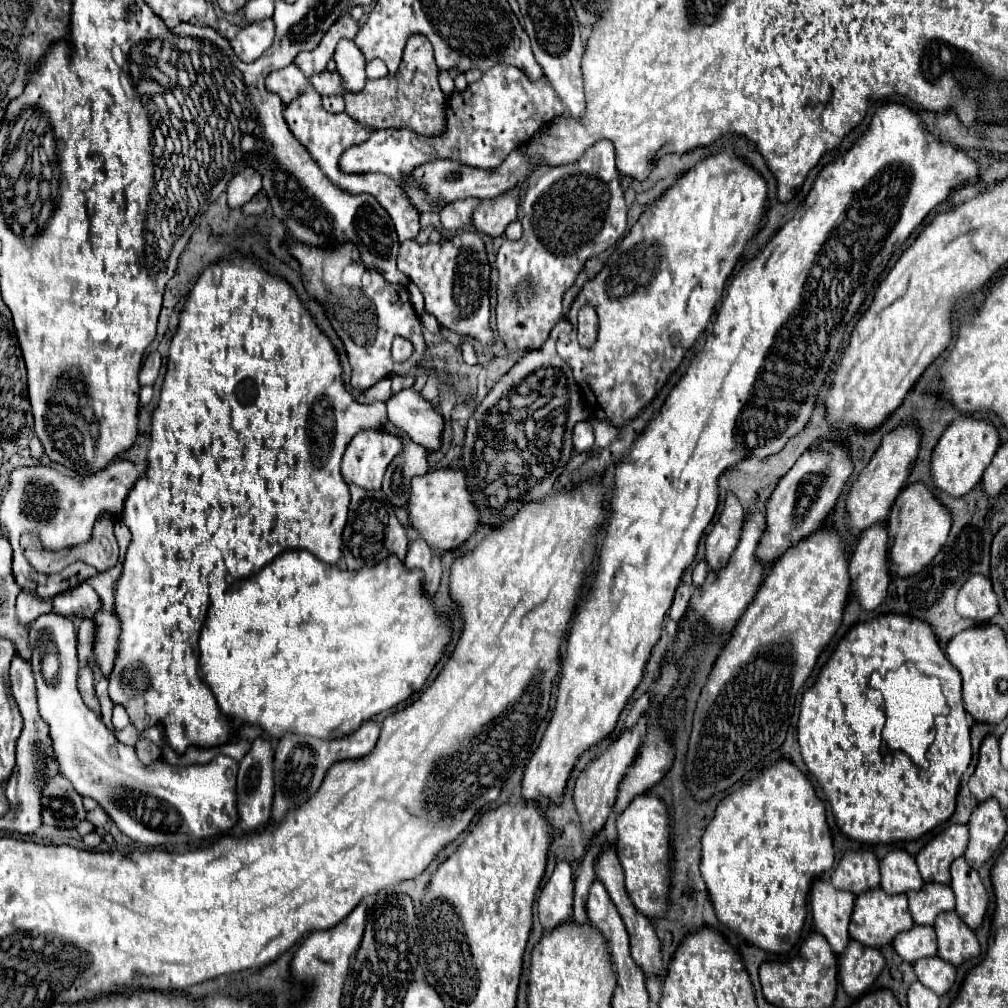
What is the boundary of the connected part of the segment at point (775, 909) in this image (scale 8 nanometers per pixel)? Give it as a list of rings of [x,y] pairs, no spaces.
[[[788,759],[776,761],[750,785],[730,793],[718,805],[714,819],[702,837],[700,873],[708,887],[716,917],[748,943],[768,953],[784,955],[796,945],[806,919],[806,897],[810,887],[814,879],[818,879],[832,865],[834,849],[824,803],[818,799],[810,779]]]

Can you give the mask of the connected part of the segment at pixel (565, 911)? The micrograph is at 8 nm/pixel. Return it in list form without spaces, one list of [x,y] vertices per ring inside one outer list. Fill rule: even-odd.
[[[560,861],[552,877],[542,887],[538,897],[538,917],[546,931],[572,921],[572,903],[574,903],[574,877],[572,867],[566,861]]]

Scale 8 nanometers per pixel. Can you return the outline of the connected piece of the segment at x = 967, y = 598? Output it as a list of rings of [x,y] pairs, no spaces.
[[[972,575],[958,593],[956,611],[958,615],[980,623],[992,619],[1000,611],[1000,605],[998,597],[992,591],[990,579],[984,575]]]

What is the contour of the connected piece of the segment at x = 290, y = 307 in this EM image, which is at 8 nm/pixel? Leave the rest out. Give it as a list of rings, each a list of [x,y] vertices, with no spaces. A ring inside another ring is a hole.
[[[240,257],[238,261],[230,261],[224,267],[218,263],[204,269],[184,305],[184,311],[180,315],[180,325],[176,335],[170,343],[170,357],[168,357],[168,369],[160,393],[158,407],[152,415],[152,445],[148,451],[148,469],[146,473],[136,481],[136,485],[130,489],[122,521],[132,531],[132,543],[128,547],[128,553],[124,557],[124,569],[122,577],[116,581],[116,593],[114,593],[114,613],[120,621],[120,635],[118,635],[118,653],[114,661],[114,669],[110,673],[110,699],[114,705],[122,705],[130,717],[130,723],[144,731],[152,725],[162,723],[164,727],[164,739],[166,743],[178,753],[184,755],[188,747],[218,747],[228,741],[232,741],[234,731],[230,727],[230,719],[218,711],[216,699],[210,691],[210,687],[202,681],[198,673],[198,637],[202,633],[204,619],[208,615],[208,609],[216,603],[220,603],[226,595],[226,591],[237,579],[250,577],[258,573],[266,563],[270,563],[280,553],[288,551],[294,545],[300,545],[300,549],[310,551],[320,561],[328,565],[336,565],[342,555],[342,529],[346,525],[348,517],[348,505],[350,505],[350,491],[340,475],[340,463],[346,445],[350,443],[352,435],[358,431],[382,427],[388,420],[386,409],[382,401],[360,405],[356,399],[346,391],[342,383],[342,367],[338,361],[338,353],[330,339],[316,327],[310,313],[300,303],[296,291],[280,277],[270,277],[258,263],[252,259]]]

